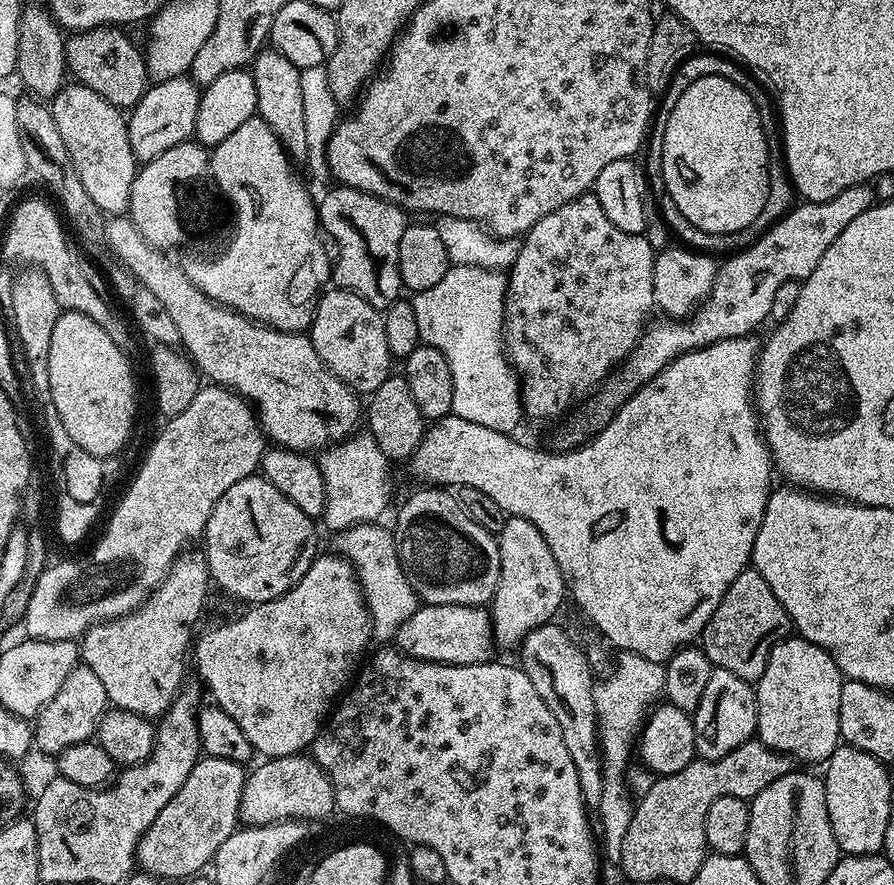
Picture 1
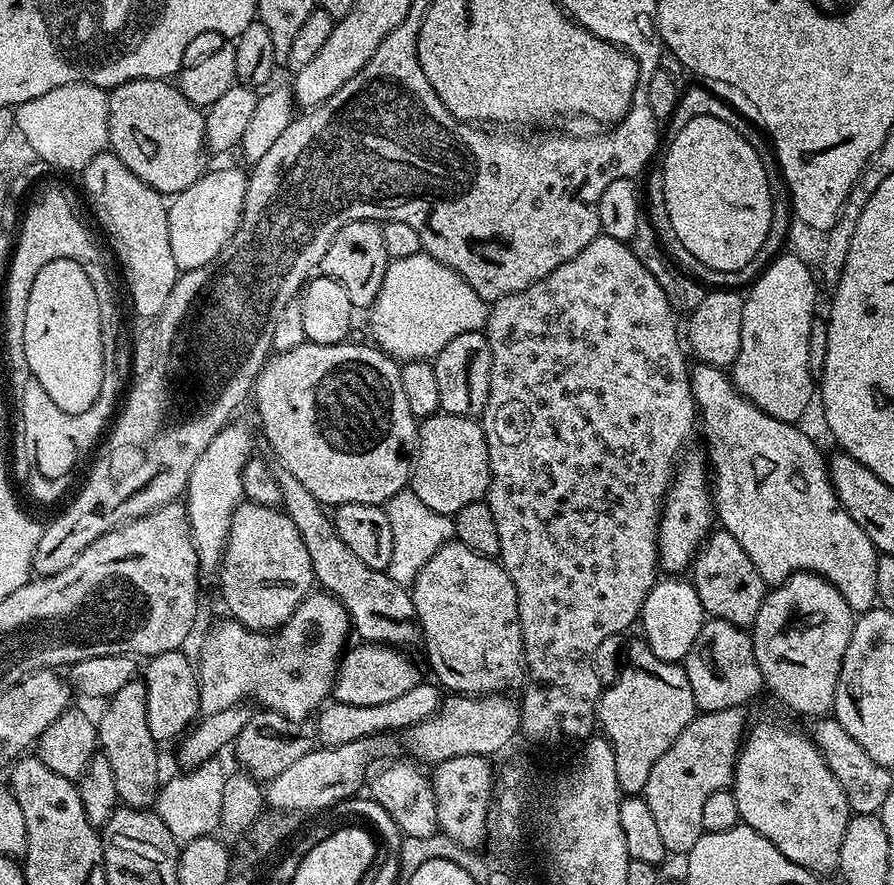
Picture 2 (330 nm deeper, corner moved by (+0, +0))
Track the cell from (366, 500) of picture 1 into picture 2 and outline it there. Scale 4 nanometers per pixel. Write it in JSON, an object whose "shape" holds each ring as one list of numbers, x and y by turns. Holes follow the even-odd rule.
{"shape":[[410,490,394,494,394,498,387,502,386,511,390,518,390,530,394,534,394,551,390,554,386,571,390,578,394,578,394,582,411,586,418,578,422,566,426,566,426,562,438,554,443,544,455,537,456,525,453,517,430,510,430,506,426,506,426,502,422,502,422,498]]}

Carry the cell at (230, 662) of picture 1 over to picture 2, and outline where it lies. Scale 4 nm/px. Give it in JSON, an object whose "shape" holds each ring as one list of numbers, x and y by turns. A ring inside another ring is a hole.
{"shape":[[323,590,313,591,296,607,294,614,290,614,288,621,285,622,280,629,271,632,252,632,246,626,242,626,234,619,223,619,224,620,218,621,217,624,205,634,204,641,200,644,200,660,198,656,198,671,200,673,200,711,204,716,218,714,218,710,230,710,231,708,235,708,248,702,244,700,253,700,253,702,256,703,256,706,259,706,261,709,277,712,278,714,282,714,286,718,290,718,297,722,304,722,332,696,332,687,336,684,336,675,340,670,340,663,346,651,346,645,349,643,349,641,347,642,348,632,350,636,348,612,340,605,339,600,337,600,335,596,331,596]]}

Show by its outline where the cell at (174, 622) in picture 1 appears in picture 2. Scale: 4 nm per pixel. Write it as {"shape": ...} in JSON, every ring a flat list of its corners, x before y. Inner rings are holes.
{"shape":[[143,679,126,682,118,694,109,696,105,710,98,716,98,748,110,762,114,772,114,786,120,795,119,803,129,808,151,809,160,792,160,752,158,741,146,726,146,686]]}

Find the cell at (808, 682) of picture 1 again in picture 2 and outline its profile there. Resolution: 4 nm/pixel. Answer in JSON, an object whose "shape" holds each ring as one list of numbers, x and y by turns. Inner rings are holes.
{"shape":[[795,572,790,578,786,578,780,584,775,585,771,590,765,591,764,601,758,610,758,618,750,626,752,645,754,646,754,658,758,662,758,670,762,670,764,688,772,691,786,707,792,712,797,712,800,716,812,716,811,718,824,718,834,709,834,698,836,697,836,687,838,686,838,674,842,670,842,658,846,654,846,646,850,642,852,625,854,623,854,613,852,607,838,594,838,590,828,580,823,580,820,576,815,576,813,572]]}

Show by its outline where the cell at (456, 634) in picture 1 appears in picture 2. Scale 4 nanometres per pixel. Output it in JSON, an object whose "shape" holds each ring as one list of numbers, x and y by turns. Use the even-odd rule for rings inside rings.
{"shape":[[360,642,357,645,357,648,349,647,342,657,336,684,332,687,335,703,378,706,382,702,399,698,401,694,406,694,406,690,414,690,414,686,422,683,420,668,408,657,407,651,394,648,390,644]]}

